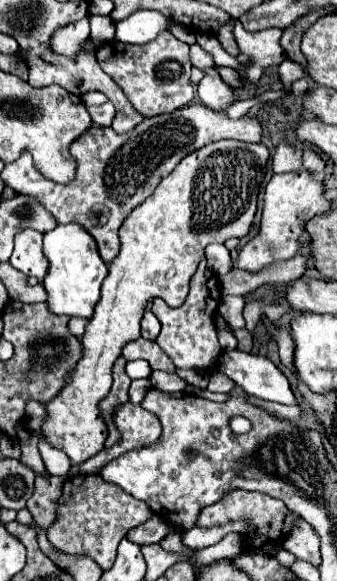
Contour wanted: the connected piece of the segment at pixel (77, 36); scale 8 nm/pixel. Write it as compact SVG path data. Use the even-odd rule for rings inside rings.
M83 17L75 25L59 27L53 35L53 47L59 53L65 53L69 57L75 57L79 43L89 37L89 17Z

